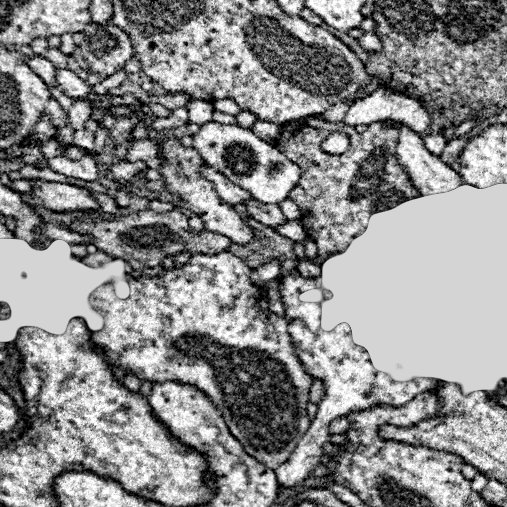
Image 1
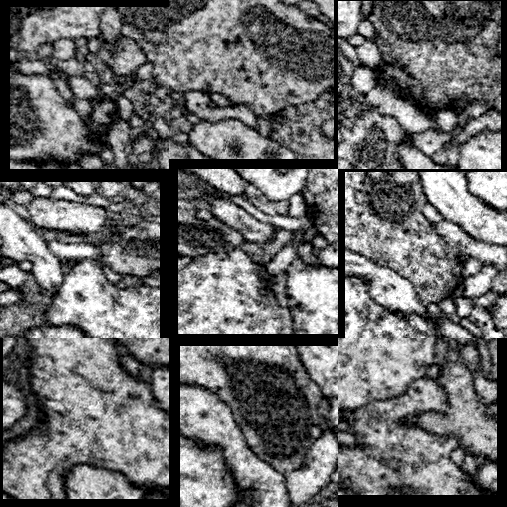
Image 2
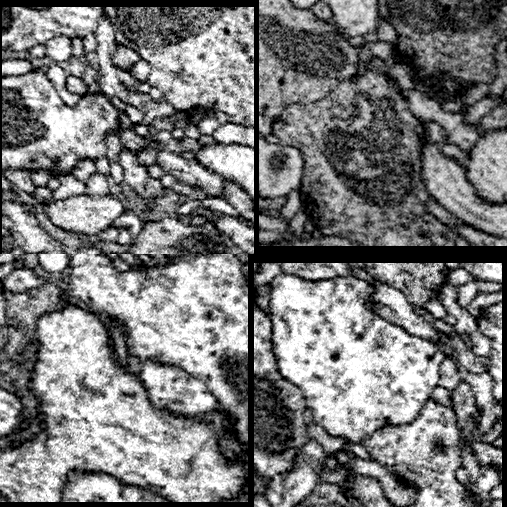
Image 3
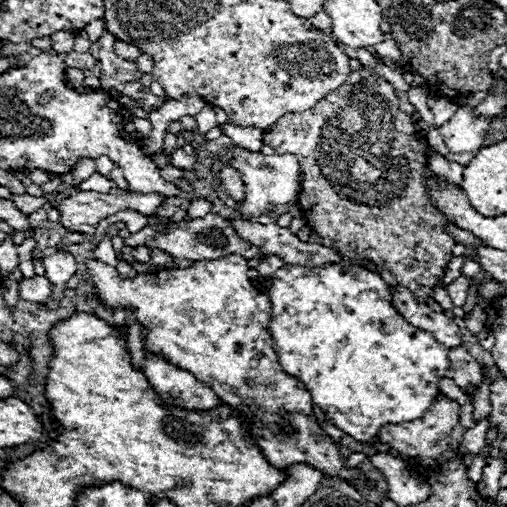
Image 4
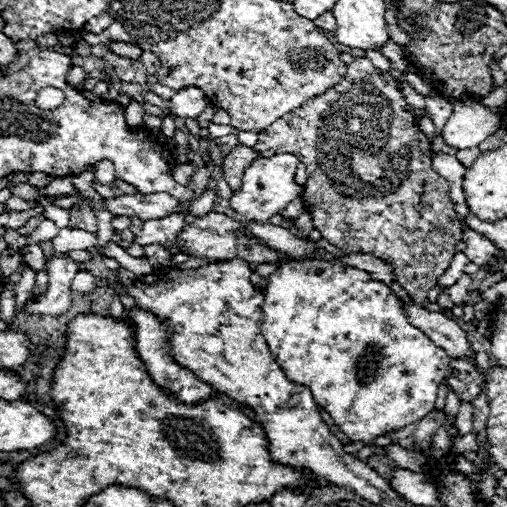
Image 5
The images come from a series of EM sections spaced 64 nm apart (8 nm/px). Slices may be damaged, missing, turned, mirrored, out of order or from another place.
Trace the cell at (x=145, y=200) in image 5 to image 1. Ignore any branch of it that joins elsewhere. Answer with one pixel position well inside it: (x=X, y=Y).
(x=56, y=198)

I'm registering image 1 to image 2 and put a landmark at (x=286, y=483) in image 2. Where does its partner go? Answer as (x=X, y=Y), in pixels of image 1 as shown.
(x=276, y=476)

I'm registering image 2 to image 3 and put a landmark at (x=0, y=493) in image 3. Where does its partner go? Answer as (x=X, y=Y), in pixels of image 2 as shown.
(x=8, y=490)

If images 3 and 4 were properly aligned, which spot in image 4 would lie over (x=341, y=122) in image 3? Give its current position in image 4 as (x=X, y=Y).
(x=336, y=130)

